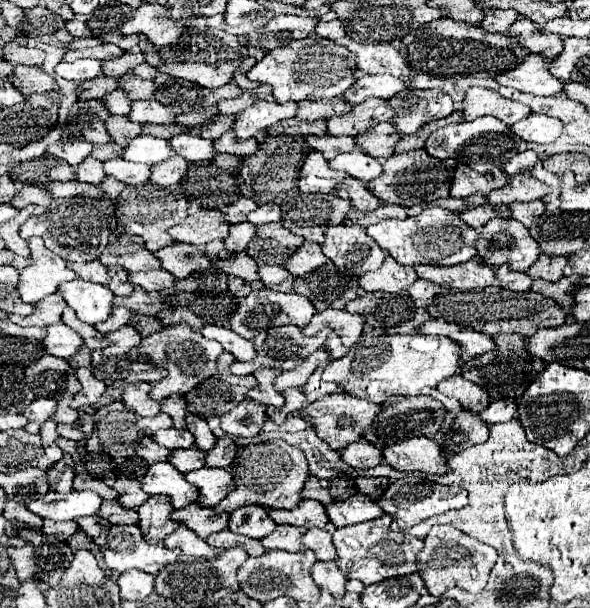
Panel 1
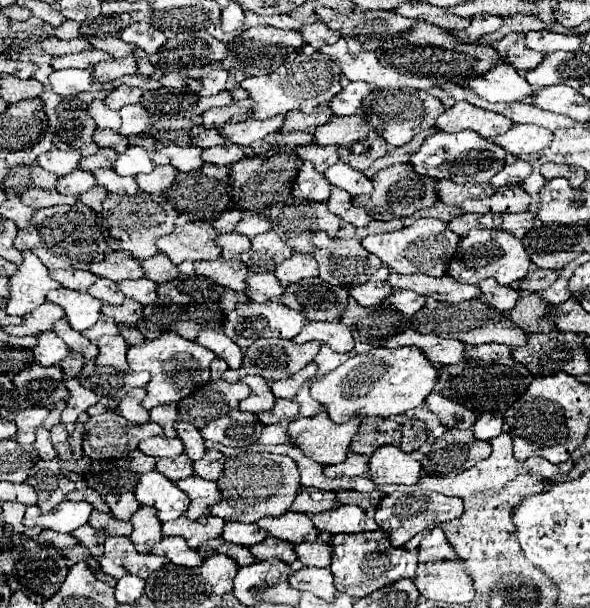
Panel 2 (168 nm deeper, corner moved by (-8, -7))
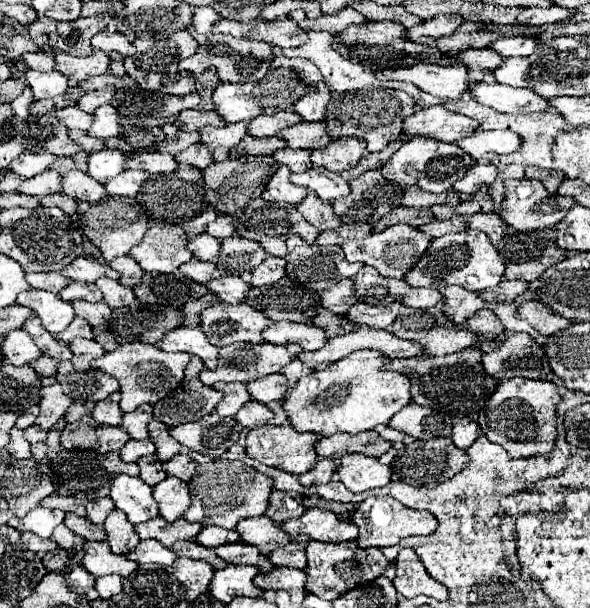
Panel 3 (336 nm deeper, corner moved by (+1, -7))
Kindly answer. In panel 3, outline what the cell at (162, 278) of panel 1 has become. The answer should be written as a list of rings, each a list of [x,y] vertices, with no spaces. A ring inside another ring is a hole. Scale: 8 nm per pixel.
[[[99,278],[97,288],[103,292],[103,302],[109,308],[121,308],[121,306],[129,306],[135,300],[133,288],[123,288],[117,280],[111,278]]]

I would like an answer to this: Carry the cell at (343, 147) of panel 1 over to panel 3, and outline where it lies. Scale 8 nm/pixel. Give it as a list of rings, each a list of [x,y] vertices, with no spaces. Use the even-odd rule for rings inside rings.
[[[283,148],[277,150],[273,154],[277,164],[287,166],[291,172],[303,172],[307,168],[311,168],[311,160],[309,160],[309,150],[293,150],[293,148]]]

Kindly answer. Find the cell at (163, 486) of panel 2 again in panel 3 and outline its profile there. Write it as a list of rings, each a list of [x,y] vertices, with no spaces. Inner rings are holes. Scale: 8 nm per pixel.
[[[117,474],[111,478],[111,492],[115,508],[125,512],[131,524],[139,524],[151,520],[159,514],[159,508],[151,496],[151,486],[143,484],[139,478],[131,478],[127,474]]]

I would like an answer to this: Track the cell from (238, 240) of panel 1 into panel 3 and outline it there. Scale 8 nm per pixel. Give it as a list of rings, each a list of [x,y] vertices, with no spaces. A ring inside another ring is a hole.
[[[201,234],[201,236],[195,236],[187,242],[187,250],[193,254],[195,260],[215,262],[215,256],[219,254],[219,240],[215,240],[213,236]]]

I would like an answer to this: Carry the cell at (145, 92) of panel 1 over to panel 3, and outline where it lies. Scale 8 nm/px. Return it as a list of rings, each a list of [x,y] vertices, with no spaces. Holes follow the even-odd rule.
[[[101,88],[101,90],[95,90],[95,92],[87,92],[77,100],[75,106],[79,106],[79,110],[91,114],[95,108],[109,104],[113,100],[113,94],[115,94],[115,88]]]

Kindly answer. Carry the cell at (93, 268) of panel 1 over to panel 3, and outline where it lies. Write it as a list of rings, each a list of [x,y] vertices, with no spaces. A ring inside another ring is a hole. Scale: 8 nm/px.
[[[39,272],[39,274],[27,274],[25,280],[37,288],[37,290],[47,290],[47,292],[53,292],[53,294],[59,294],[67,284],[69,280],[65,276],[61,276],[59,272]]]

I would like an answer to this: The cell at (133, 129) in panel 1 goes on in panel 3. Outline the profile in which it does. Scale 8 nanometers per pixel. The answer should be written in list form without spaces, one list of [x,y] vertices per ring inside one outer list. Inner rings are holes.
[[[71,130],[71,132],[69,132],[69,138],[71,138],[83,152],[87,152],[87,154],[99,152],[99,150],[103,148],[103,142],[101,142],[99,138],[91,138],[91,136],[87,136],[85,132],[81,132],[81,130]]]

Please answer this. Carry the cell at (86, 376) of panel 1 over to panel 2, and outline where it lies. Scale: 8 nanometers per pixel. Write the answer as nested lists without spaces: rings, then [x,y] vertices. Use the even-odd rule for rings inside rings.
[[[68,378],[66,384],[68,384],[68,390],[72,392],[72,396],[68,398],[68,408],[62,412],[62,422],[64,424],[76,422],[80,412],[86,412],[90,406],[98,404],[98,400],[100,400],[92,390],[84,388],[78,378]]]

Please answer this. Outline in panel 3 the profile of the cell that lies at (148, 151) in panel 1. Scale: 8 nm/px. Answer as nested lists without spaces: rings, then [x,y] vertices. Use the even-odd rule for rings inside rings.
[[[103,148],[101,152],[91,154],[87,158],[87,174],[91,178],[95,178],[97,182],[105,182],[105,180],[109,180],[109,178],[113,178],[125,170],[123,168],[125,158],[127,158],[127,154],[123,154],[119,150]]]

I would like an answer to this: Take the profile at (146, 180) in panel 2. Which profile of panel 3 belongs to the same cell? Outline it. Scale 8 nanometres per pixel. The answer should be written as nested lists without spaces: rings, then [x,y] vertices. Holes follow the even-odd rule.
[[[125,170],[119,176],[105,182],[107,196],[137,196],[143,182],[151,178],[151,174],[145,174],[143,170]]]

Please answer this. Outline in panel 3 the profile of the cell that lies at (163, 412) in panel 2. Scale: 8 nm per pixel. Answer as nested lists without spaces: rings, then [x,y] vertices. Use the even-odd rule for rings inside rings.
[[[141,404],[135,412],[123,414],[119,428],[125,430],[133,440],[147,440],[147,424],[153,418],[153,408],[149,404]]]

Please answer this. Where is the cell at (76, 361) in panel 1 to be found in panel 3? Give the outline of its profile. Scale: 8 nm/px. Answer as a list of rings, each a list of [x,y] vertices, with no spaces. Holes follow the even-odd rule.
[[[41,356],[41,358],[33,360],[31,368],[33,368],[39,376],[55,376],[55,372],[57,372],[57,362],[51,360],[49,356]]]

